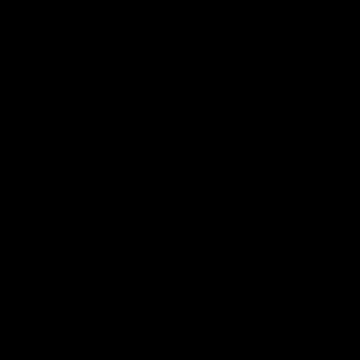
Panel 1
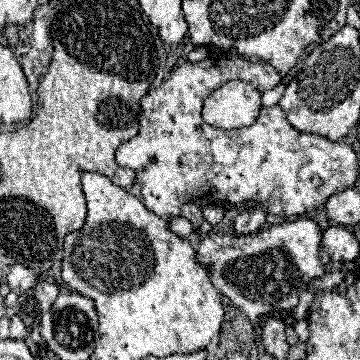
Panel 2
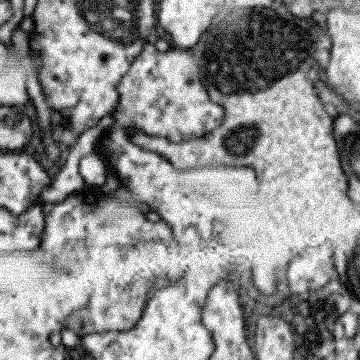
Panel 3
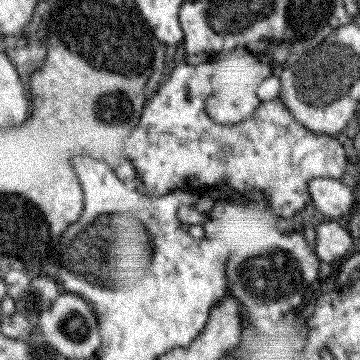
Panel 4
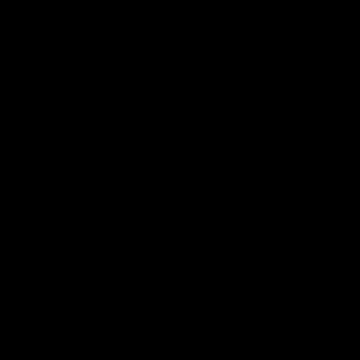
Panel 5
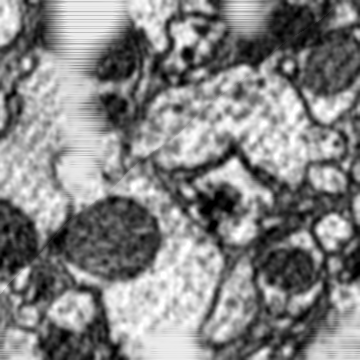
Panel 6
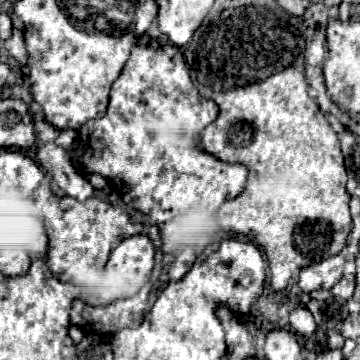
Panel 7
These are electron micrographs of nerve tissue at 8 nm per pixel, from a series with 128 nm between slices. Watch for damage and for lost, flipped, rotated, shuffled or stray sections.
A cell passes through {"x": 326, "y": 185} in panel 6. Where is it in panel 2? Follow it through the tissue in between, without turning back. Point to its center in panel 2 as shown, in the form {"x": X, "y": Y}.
{"x": 349, "y": 207}

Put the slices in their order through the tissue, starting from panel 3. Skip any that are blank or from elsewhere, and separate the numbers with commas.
3, 7, 2, 4, 6

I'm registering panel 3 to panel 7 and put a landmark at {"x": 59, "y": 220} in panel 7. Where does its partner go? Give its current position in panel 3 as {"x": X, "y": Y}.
{"x": 68, "y": 219}

